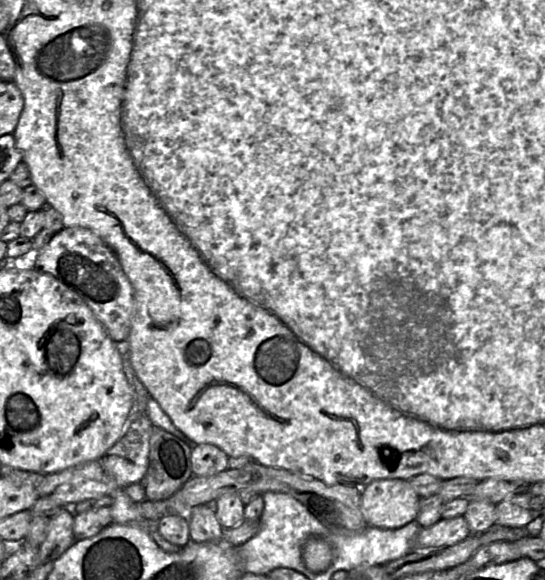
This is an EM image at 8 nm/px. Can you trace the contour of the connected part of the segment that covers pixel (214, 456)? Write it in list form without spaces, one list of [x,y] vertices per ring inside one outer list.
[[[212,444],[192,447],[191,465],[193,476],[212,476],[228,469],[229,456]]]

